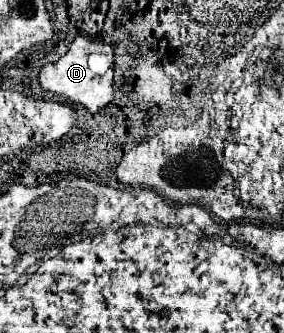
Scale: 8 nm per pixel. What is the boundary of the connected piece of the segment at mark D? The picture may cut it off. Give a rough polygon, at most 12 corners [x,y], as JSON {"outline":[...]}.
{"outline":[[75,37],[41,69],[45,91],[97,113],[113,101],[113,47]]}

